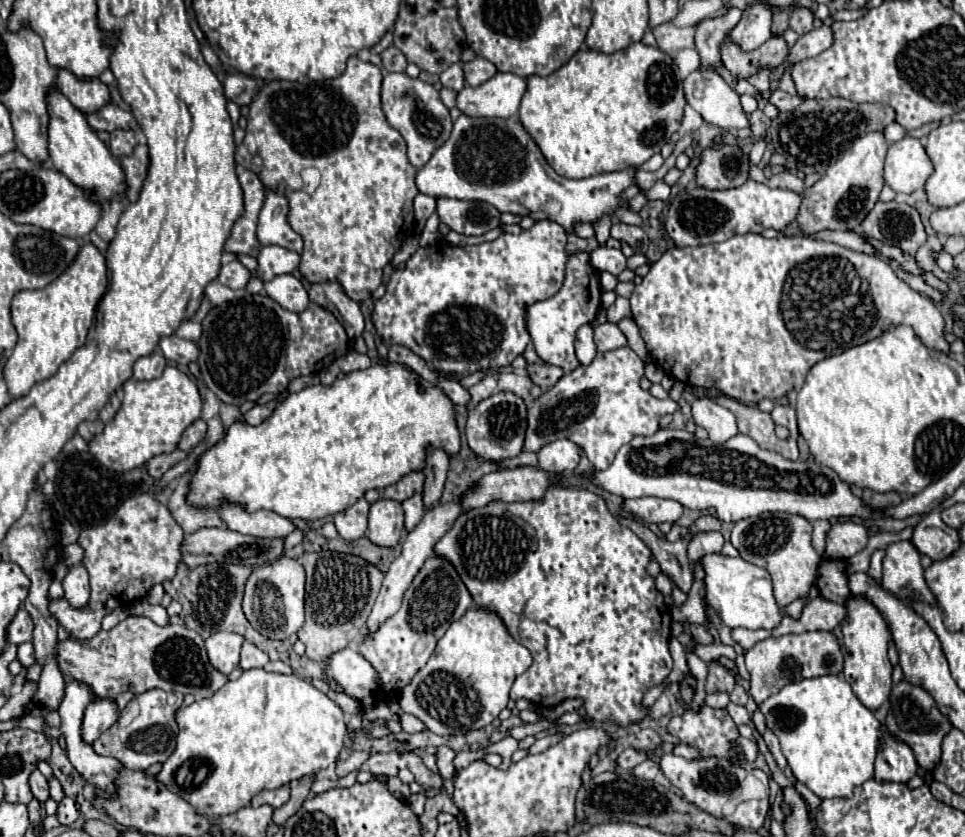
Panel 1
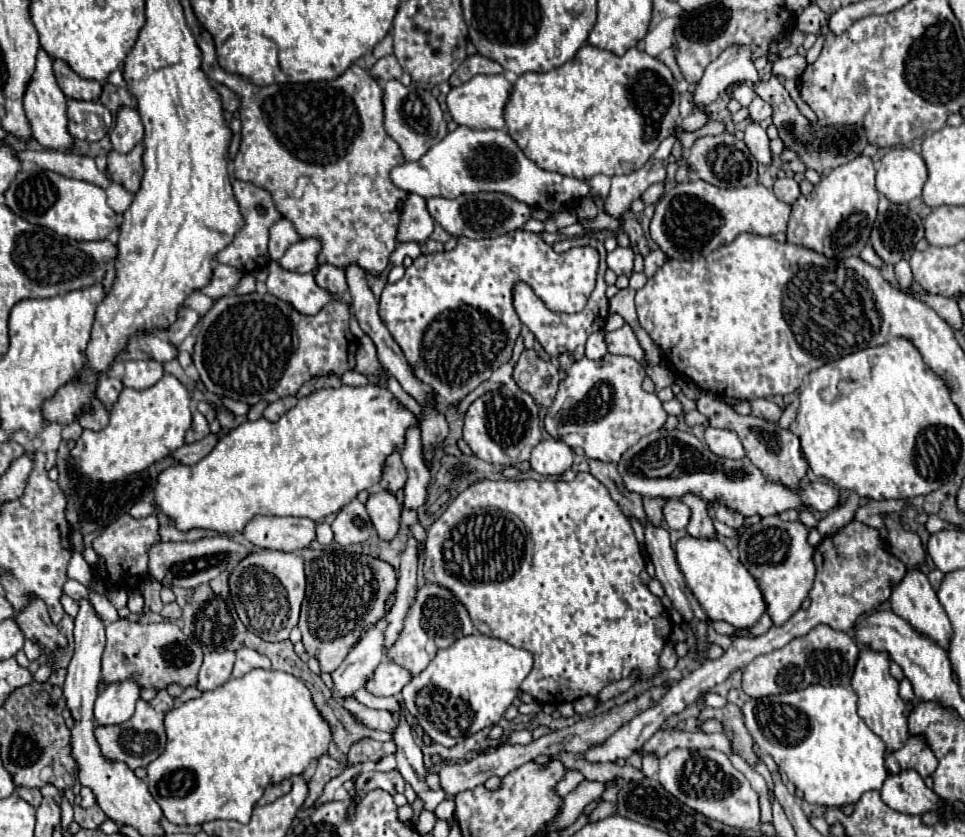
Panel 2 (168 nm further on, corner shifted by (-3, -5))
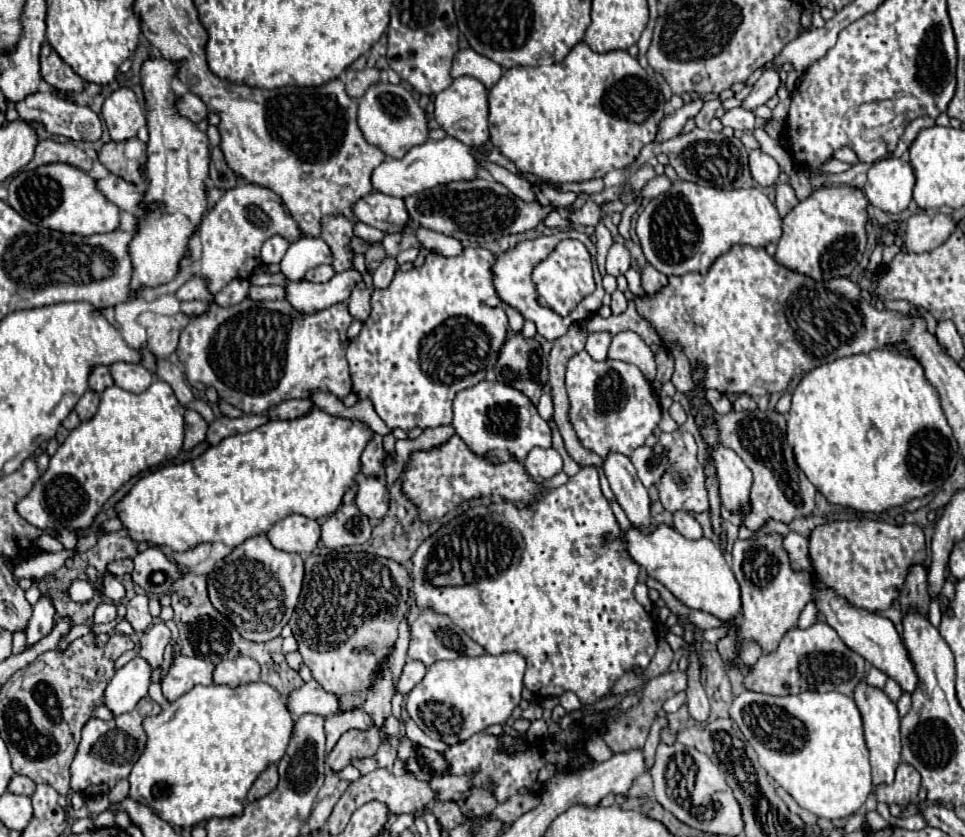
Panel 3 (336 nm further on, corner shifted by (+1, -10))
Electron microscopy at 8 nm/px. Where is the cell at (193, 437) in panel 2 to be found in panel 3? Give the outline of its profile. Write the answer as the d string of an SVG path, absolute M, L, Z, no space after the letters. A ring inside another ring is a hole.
M185 409L185 443L183 443L183 449L189 451L191 447L199 445L203 439L205 439L205 433L207 433L207 423L205 419L193 411L193 409Z

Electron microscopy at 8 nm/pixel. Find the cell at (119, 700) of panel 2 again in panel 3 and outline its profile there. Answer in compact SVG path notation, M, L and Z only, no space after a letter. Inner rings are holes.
M135 657L121 669L117 669L115 677L109 681L105 691L105 705L115 713L133 711L137 701L147 695L147 687L151 683L151 667L145 659Z

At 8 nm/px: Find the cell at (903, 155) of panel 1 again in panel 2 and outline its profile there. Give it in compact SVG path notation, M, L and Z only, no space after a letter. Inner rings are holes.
M891 148L879 162L877 190L893 204L909 204L921 196L927 182L927 166L911 148Z

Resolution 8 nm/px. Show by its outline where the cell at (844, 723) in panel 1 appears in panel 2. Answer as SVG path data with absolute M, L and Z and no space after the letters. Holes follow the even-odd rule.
M809 686L805 690L785 692L779 696L767 696L759 700L749 700L743 706L743 718L749 734L761 746L763 752L771 754L781 772L787 774L803 794L805 800L819 806L845 806L855 804L861 794L869 790L881 790L887 768L885 768L885 742L869 730L869 726L857 714L857 694L845 686Z

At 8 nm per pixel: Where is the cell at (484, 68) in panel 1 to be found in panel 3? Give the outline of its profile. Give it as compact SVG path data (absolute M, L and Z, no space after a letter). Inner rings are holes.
M467 47L467 49L457 51L457 55L453 59L453 69L451 69L453 79L463 77L463 75L475 77L487 89L491 89L501 77L501 67L497 63L493 63L491 59L485 59L477 51L473 51L471 47Z

